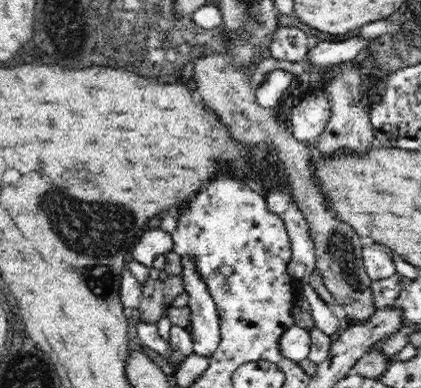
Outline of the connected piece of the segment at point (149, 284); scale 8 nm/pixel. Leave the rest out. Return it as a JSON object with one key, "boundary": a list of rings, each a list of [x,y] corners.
{"boundary":[[[154,273],[148,276],[148,279],[143,283],[142,299],[138,305],[139,321],[156,324],[165,315],[162,277],[163,275]]]}

